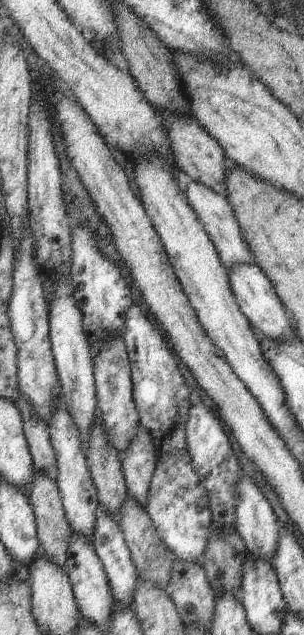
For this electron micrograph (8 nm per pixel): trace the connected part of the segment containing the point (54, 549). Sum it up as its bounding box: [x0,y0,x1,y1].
[28,470,73,568]

